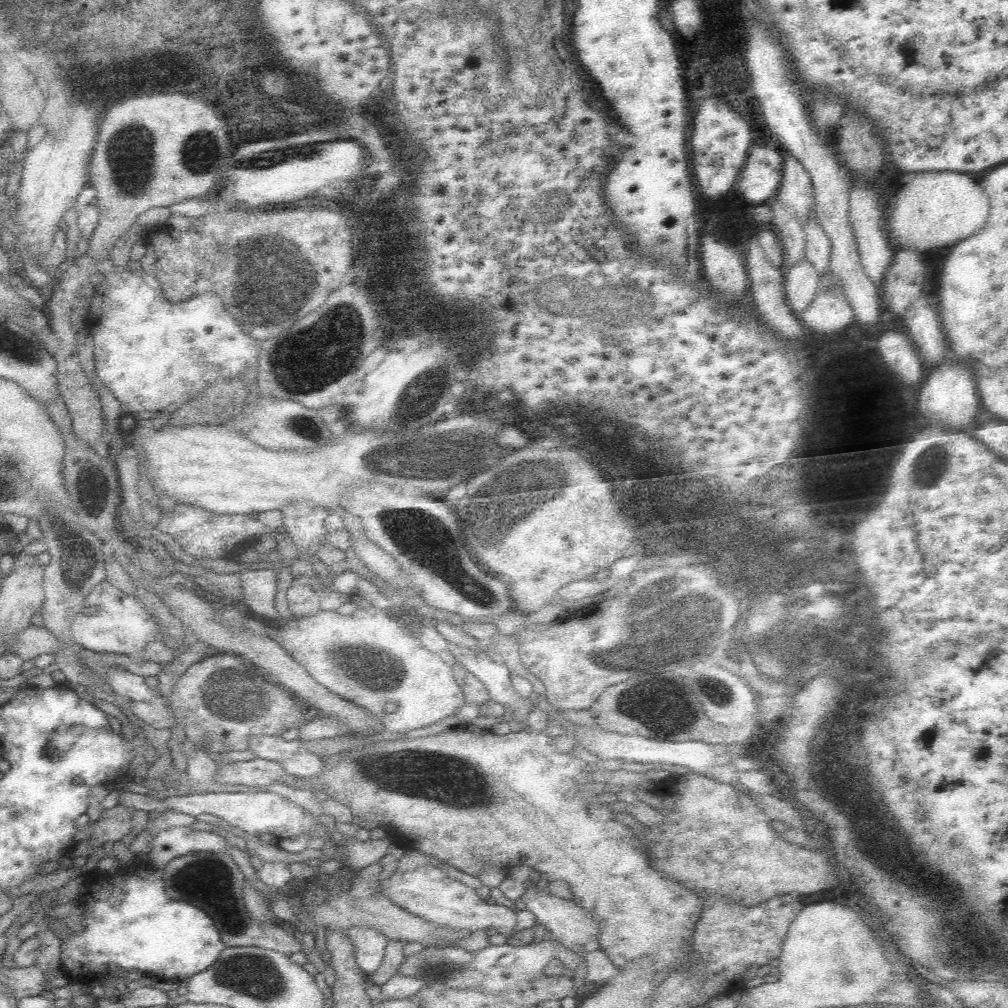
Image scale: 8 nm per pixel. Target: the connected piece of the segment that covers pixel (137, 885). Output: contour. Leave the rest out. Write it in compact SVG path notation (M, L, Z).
M160 870L152 874L130 875L129 879L120 884L115 884L108 878L102 879L102 888L93 888L87 884L83 890L73 898L82 900L84 906L84 930L70 932L70 938L63 942L61 951L61 964L65 970L66 979L74 979L85 983L94 983L94 976L105 974L105 968L112 962L126 970L140 970L140 972L156 972L172 980L189 979L193 974L206 970L212 966L216 959L227 946L222 942L215 922L198 910L192 904L170 900L164 892L164 882Z

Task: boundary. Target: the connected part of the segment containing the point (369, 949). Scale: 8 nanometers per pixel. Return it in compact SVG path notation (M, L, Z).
M362 925L346 928L345 935L352 943L358 968L364 974L372 974L383 960L389 938Z

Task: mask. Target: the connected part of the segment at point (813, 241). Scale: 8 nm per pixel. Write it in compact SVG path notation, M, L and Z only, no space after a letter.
M816 218L804 222L803 227L806 243L805 260L810 262L820 276L824 276L826 270L829 270L831 258L830 239Z

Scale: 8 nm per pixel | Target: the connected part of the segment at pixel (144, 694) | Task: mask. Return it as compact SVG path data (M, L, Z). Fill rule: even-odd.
M108 667L106 683L115 693L128 697L131 701L154 701L156 697L162 695L161 692L152 692L146 685L144 677L120 667Z

